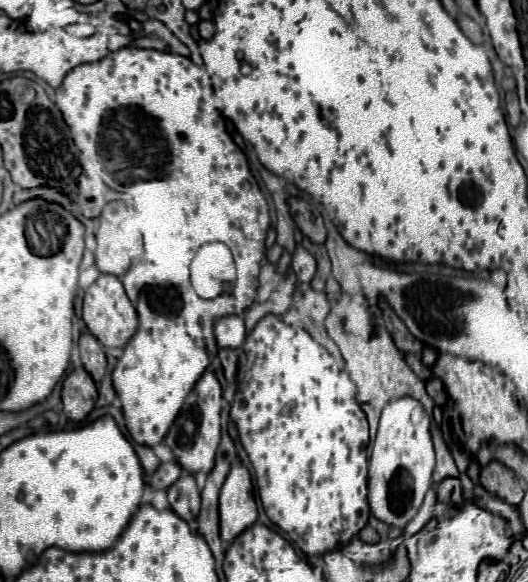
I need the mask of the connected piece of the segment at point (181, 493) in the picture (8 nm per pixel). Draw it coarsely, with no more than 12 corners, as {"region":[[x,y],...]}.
{"region":[[190,473],[168,487],[168,501],[184,521],[200,511],[200,491]]}

